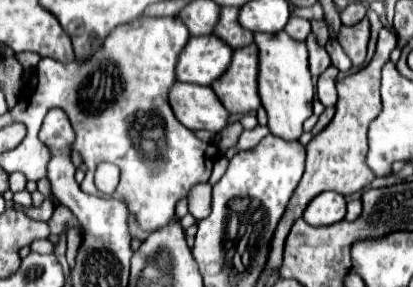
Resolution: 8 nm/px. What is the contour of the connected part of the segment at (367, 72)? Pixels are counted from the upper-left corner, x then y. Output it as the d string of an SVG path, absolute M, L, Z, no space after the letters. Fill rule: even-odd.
M382 27L372 61L366 67L362 67L360 71L350 73L336 83L336 89L338 89L336 115L330 121L330 125L306 145L306 171L304 171L304 177L298 183L298 187L296 187L296 191L290 199L290 205L286 207L286 213L282 215L282 219L276 227L266 269L274 269L282 263L282 251L284 251L284 241L286 241L288 233L290 233L294 221L298 217L302 217L304 209L308 207L308 203L316 195L320 195L322 191L338 191L340 195L354 195L376 179L374 171L370 171L368 165L366 165L366 153L368 153L366 133L368 133L370 121L376 119L378 113L382 111L380 69L390 59L390 53L392 53L394 47L396 47L396 35L388 27Z

